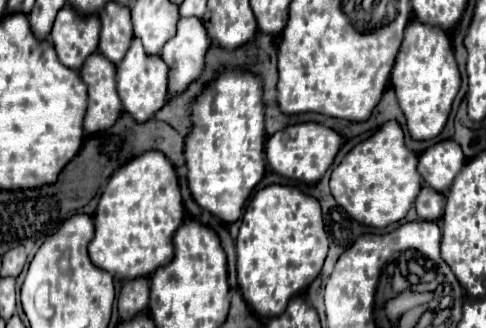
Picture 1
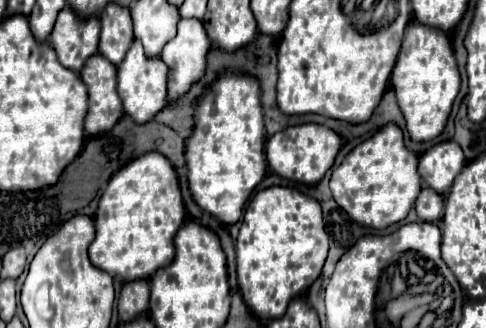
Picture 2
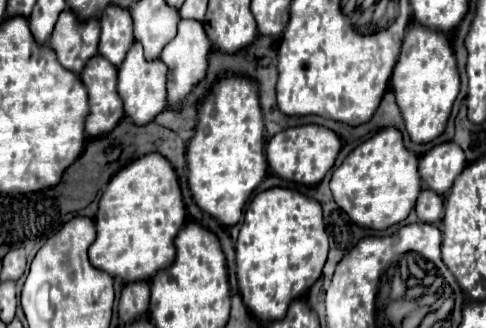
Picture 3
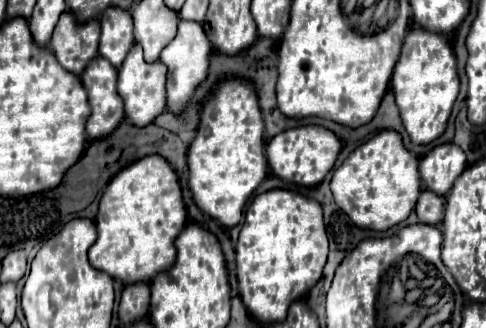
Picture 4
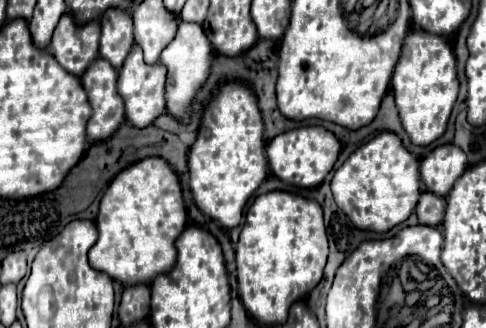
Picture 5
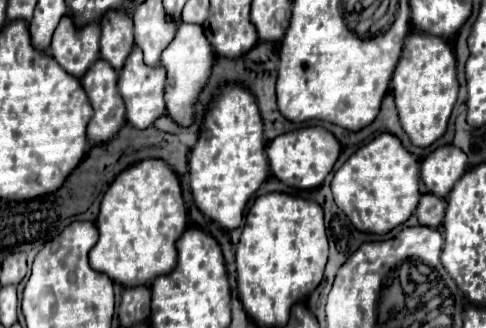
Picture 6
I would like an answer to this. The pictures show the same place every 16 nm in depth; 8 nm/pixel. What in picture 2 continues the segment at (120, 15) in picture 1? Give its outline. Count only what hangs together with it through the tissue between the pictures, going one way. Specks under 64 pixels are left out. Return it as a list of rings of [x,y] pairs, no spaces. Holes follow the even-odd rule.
[[[108,4],[108,8],[104,8],[104,12],[100,14],[100,24],[102,32],[98,52],[118,66],[134,40],[130,10],[116,8],[116,4]]]

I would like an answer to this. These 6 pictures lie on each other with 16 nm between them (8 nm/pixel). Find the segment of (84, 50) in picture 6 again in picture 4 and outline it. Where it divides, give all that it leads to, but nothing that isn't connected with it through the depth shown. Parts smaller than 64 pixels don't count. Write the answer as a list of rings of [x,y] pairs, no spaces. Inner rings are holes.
[[[64,12],[54,28],[48,48],[62,64],[62,68],[80,76],[88,62],[98,56],[98,40],[100,40],[98,20],[78,24],[70,12]]]

